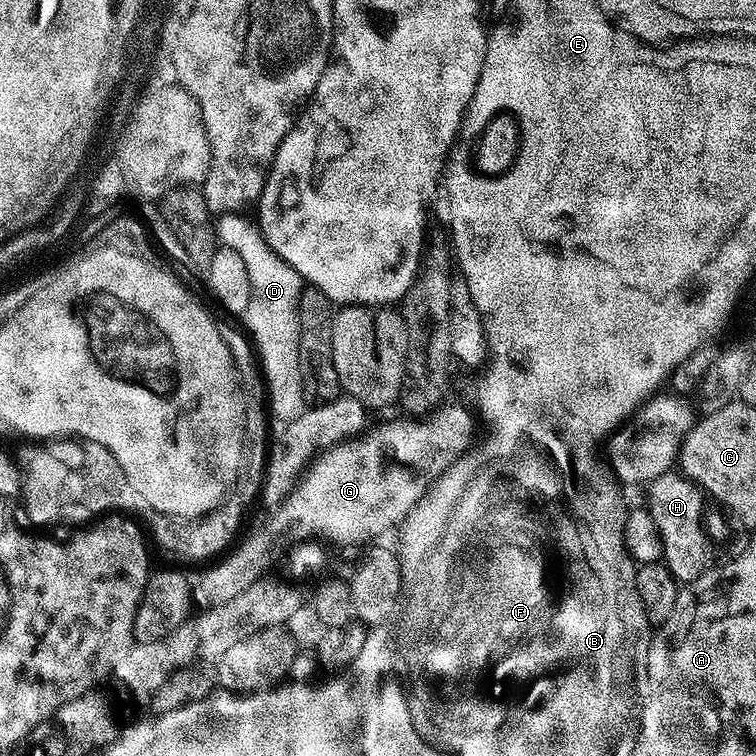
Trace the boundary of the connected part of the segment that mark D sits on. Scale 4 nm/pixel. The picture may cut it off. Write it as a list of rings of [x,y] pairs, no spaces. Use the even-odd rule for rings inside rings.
[[[223,213],[216,222],[219,241],[243,256],[249,272],[250,299],[242,317],[262,373],[269,415],[280,424],[296,421],[307,411],[301,382],[300,315],[297,308],[304,283],[293,267],[266,242],[259,225],[241,213]]]

